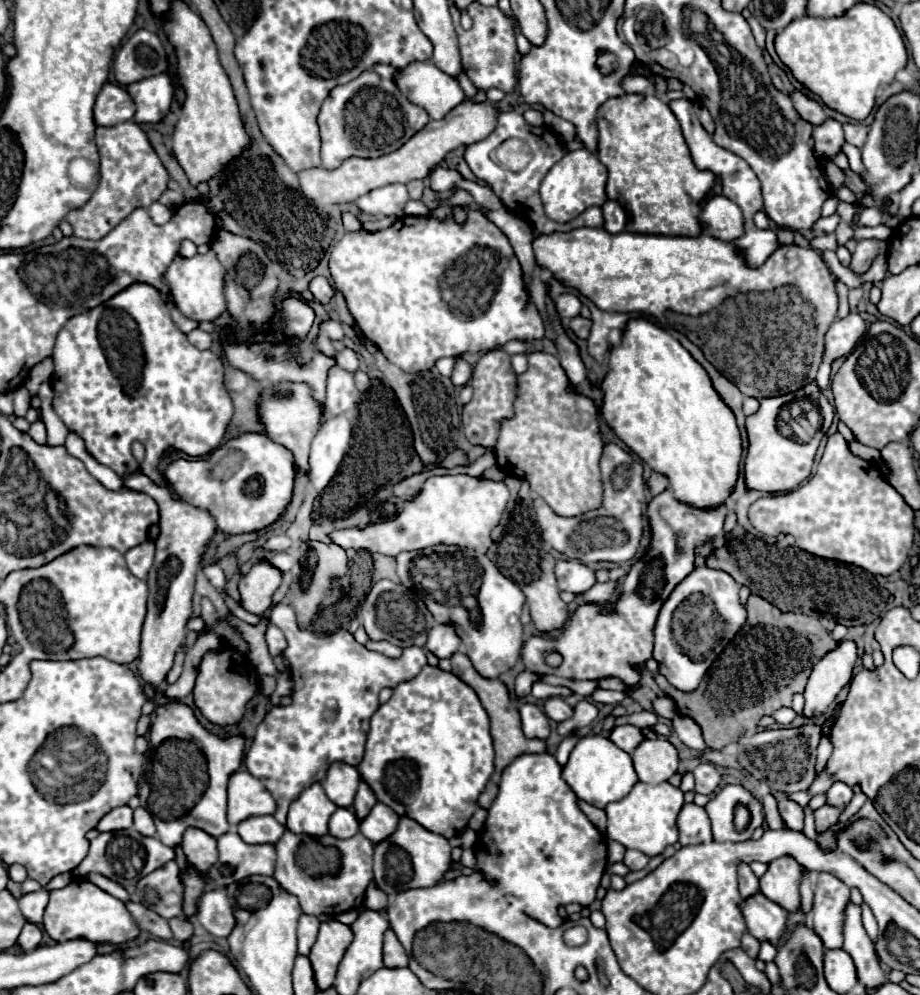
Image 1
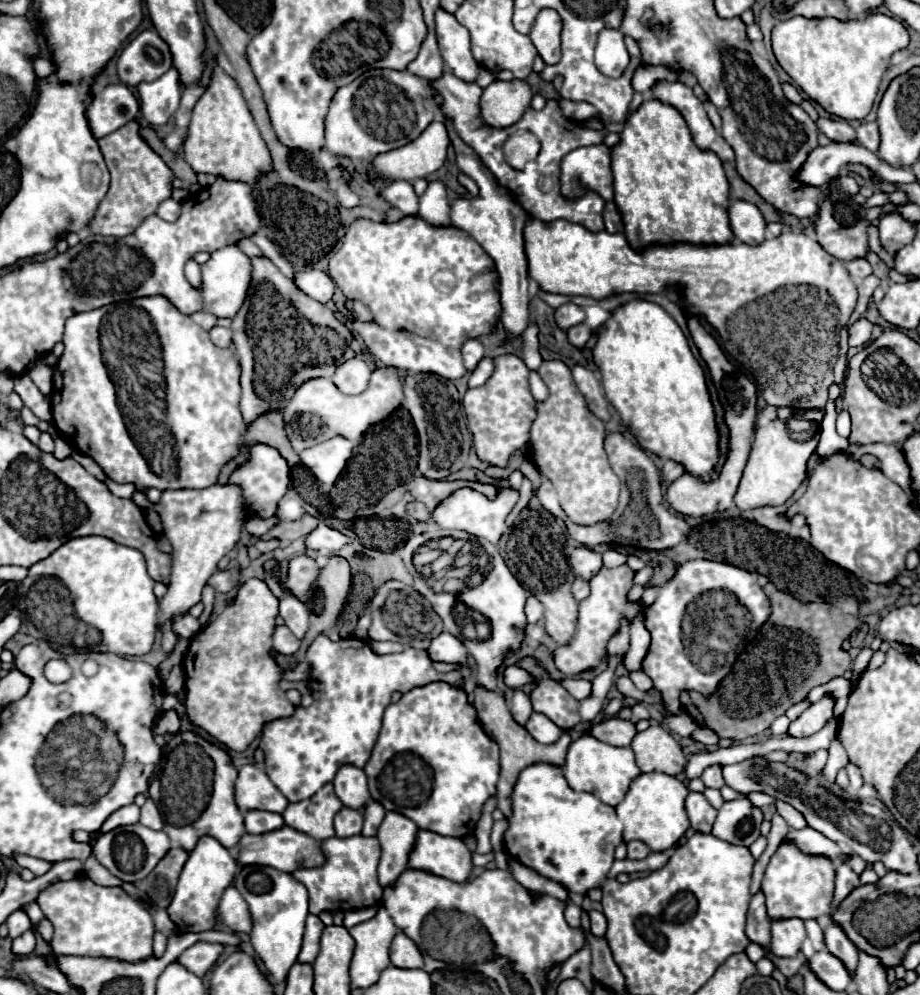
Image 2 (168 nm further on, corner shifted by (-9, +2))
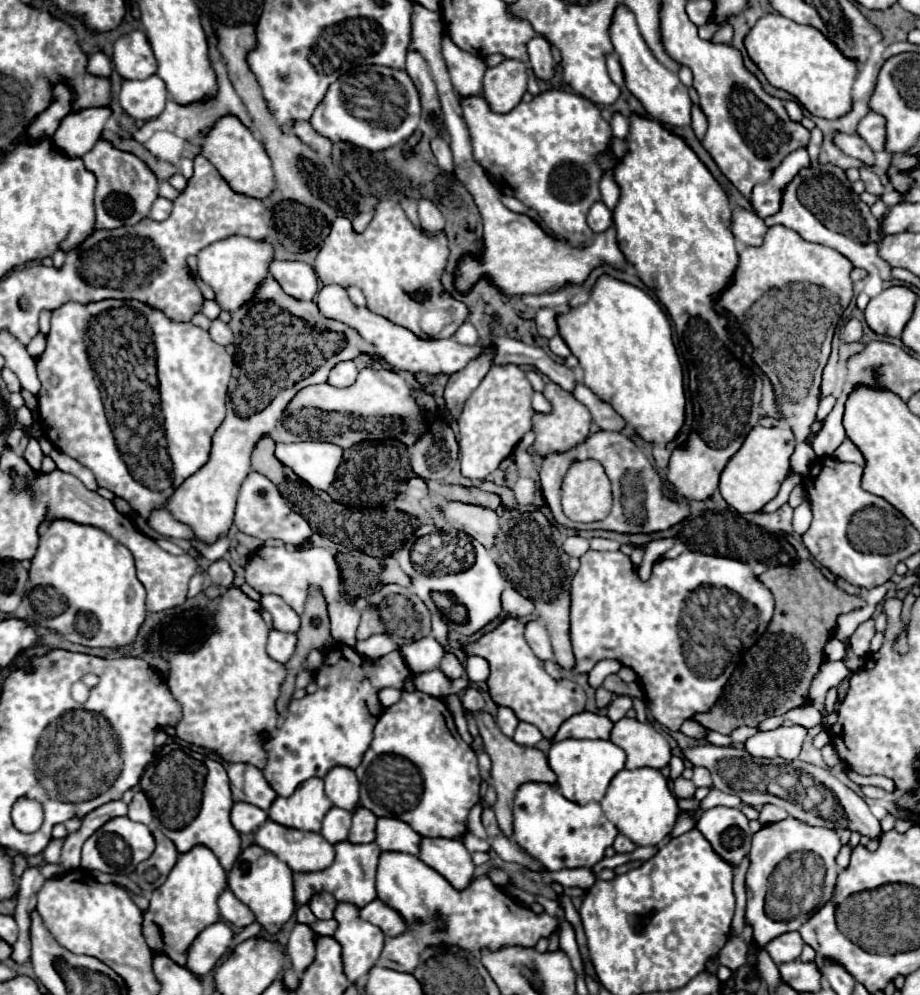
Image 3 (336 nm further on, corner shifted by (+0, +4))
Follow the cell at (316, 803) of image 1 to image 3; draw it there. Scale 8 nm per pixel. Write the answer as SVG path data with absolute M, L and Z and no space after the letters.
M310 778L302 782L292 796L278 796L268 810L268 818L288 828L320 832L322 818L330 808L332 802L324 794L324 782L320 778Z

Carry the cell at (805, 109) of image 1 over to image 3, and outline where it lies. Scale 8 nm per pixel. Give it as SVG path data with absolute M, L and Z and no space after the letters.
M836 134L836 146L840 150L844 150L850 156L856 156L858 160L862 160L866 166L874 166L876 164L876 156L870 150L870 146L866 146L866 142L862 142L860 136L848 136L848 134Z

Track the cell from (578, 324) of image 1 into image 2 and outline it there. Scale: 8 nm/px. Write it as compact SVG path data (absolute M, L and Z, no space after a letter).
M577 324L577 326L573 326L573 328L567 330L567 336L569 336L569 342L571 342L573 346L583 348L583 346L587 344L589 336L591 336L591 330L589 330L587 324Z

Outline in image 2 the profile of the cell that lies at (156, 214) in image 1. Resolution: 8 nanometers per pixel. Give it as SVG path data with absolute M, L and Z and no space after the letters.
M167 198L167 200L165 200L163 204L159 204L159 208L157 208L157 216L163 218L163 220L167 220L167 222L175 222L175 220L179 218L179 214L181 214L181 204L175 202L173 198Z

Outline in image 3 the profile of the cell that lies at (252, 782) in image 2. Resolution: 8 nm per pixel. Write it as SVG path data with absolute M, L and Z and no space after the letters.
M230 764L228 778L232 788L232 798L254 804L262 810L268 810L276 798L276 792L268 786L266 778L256 766L250 764Z

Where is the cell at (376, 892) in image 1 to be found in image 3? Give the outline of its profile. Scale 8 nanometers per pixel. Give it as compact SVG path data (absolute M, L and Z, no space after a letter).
M378 818L376 844L382 850L418 854L420 840L422 840L422 836L418 832L414 832L406 822L402 822L398 818Z

